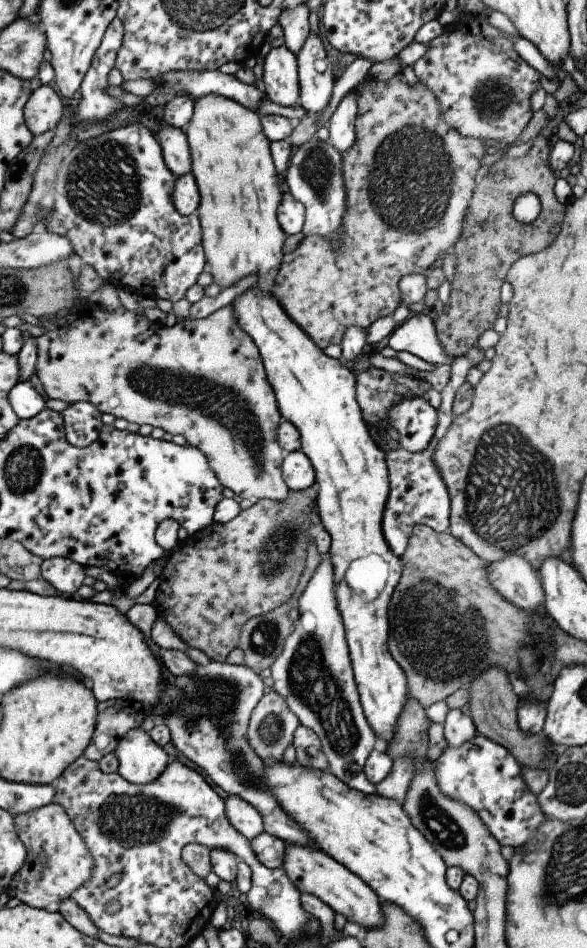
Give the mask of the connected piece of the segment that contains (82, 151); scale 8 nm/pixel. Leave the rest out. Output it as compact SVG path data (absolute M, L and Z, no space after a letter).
M130 124L130 126L124 126L124 128L110 130L110 132L106 132L106 134L102 134L96 138L90 138L83 142L73 142L67 149L58 170L58 175L55 179L54 204L52 204L54 212L52 212L52 218L46 222L44 229L47 232L52 232L52 234L68 238L70 244L72 244L72 248L74 248L76 254L82 259L83 264L92 266L100 278L104 278L105 283L109 283L117 289L128 289L140 298L166 299L175 303L185 298L188 290L194 284L197 284L200 274L207 270L198 214L194 213L190 214L190 216L184 216L176 211L174 202L172 202L172 192L174 192L175 184L176 176L166 166L162 148L160 148L155 134L142 124Z

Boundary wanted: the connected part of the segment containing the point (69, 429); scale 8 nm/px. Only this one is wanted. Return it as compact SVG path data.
M81 401L70 404L61 413L61 416L66 439L74 447L90 446L98 440L102 428L104 428L102 413L90 402Z

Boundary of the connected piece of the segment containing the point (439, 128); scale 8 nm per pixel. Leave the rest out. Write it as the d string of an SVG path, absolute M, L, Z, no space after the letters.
M401 73L396 74L390 80L381 82L375 82L366 77L365 80L353 88L353 91L356 95L356 104L358 104L356 142L350 150L341 152L344 186L346 186L348 194L348 210L346 210L342 221L343 237L342 242L340 242L342 244L340 252L335 254L335 251L332 250L332 244L326 238L318 238L317 236L304 238L294 252L284 254L276 284L272 286L271 290L271 295L276 297L278 304L282 306L289 318L296 322L296 325L300 326L301 330L309 338L312 338L312 341L320 348L326 348L334 343L341 343L345 330L349 326L356 325L360 328L367 328L380 318L393 314L402 305L399 290L400 280L408 274L423 274L438 258L443 258L450 251L450 248L454 247L454 244L460 238L460 234L462 234L464 216L467 214L470 198L472 198L478 179L484 171L482 157L486 152L490 151L490 149L485 150L484 140L460 136L460 132L454 130L454 126L444 122L439 101L434 97L432 90L428 90L428 86L424 82L420 82L420 80L417 80L414 85L409 85Z

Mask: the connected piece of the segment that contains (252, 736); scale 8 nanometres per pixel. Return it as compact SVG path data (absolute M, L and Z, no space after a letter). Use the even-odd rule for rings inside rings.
M275 691L264 694L264 697L256 704L251 713L246 737L252 749L266 764L278 764L283 761L284 751L293 744L294 732L300 726L296 714L286 705L284 698Z

